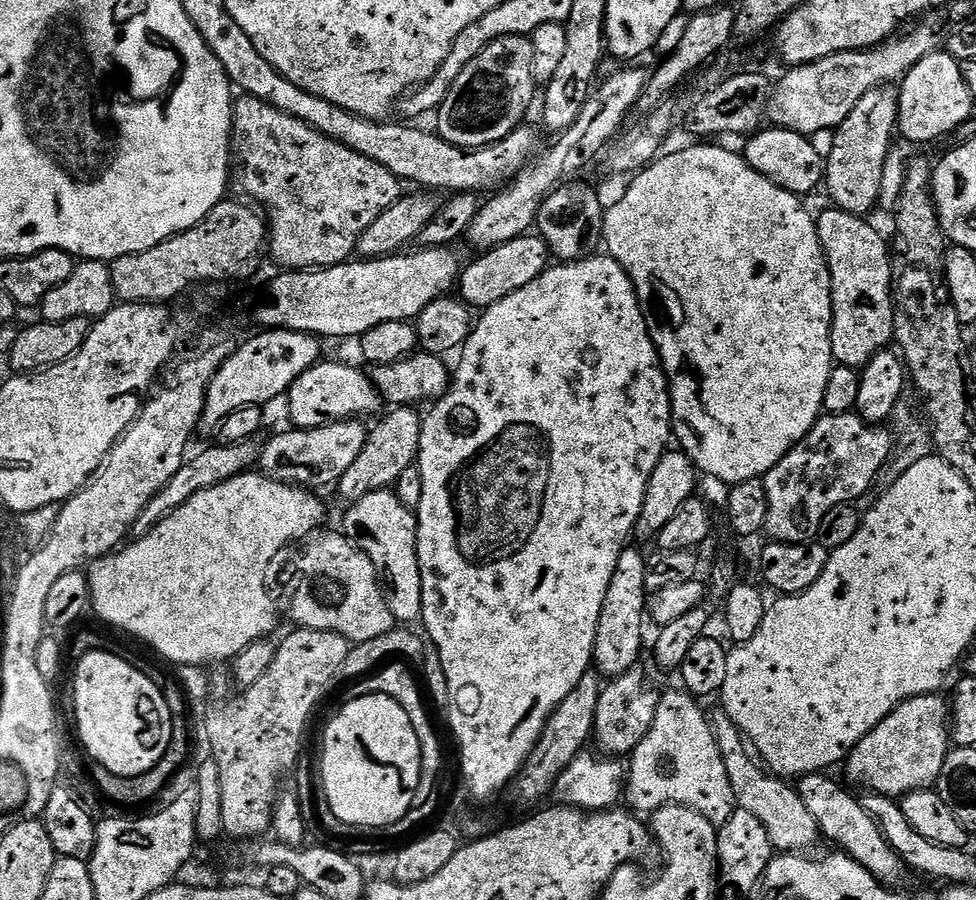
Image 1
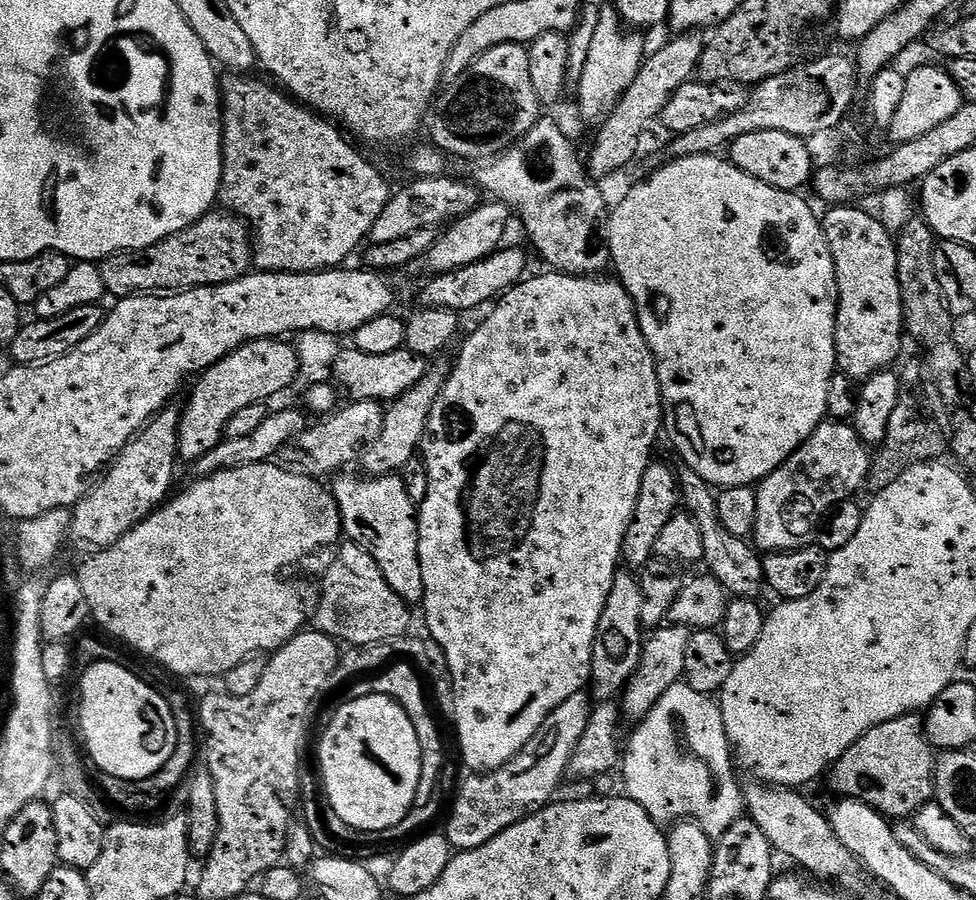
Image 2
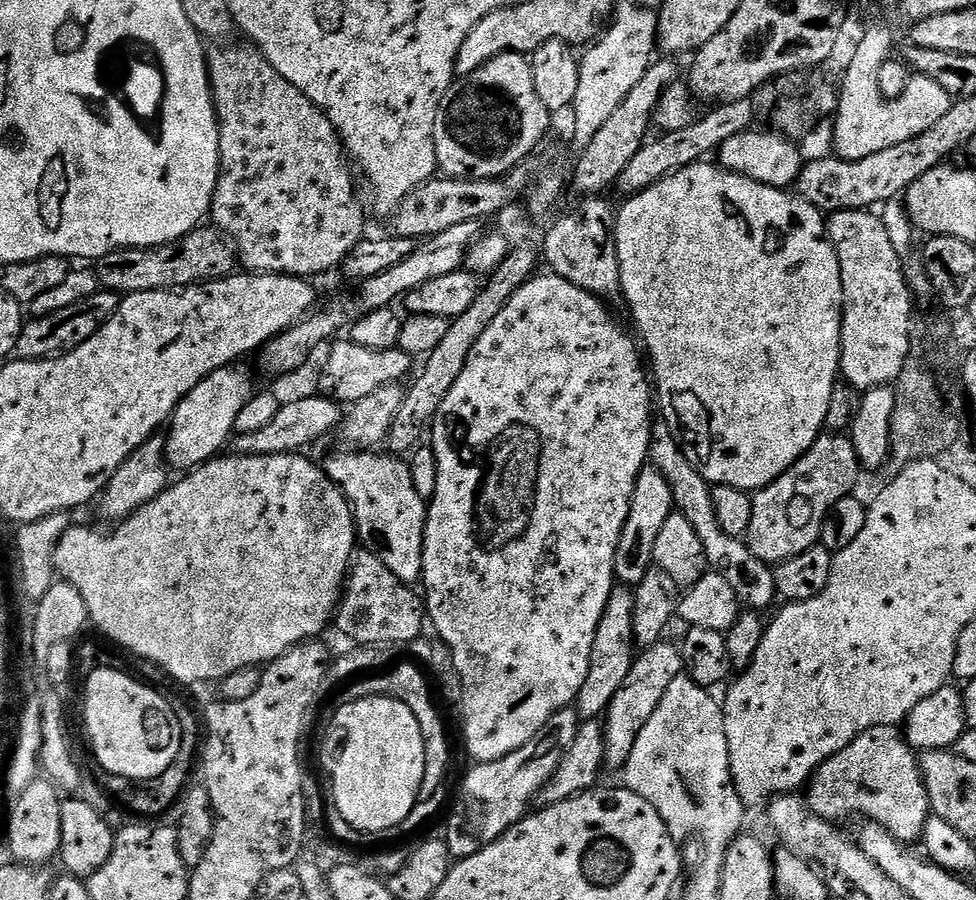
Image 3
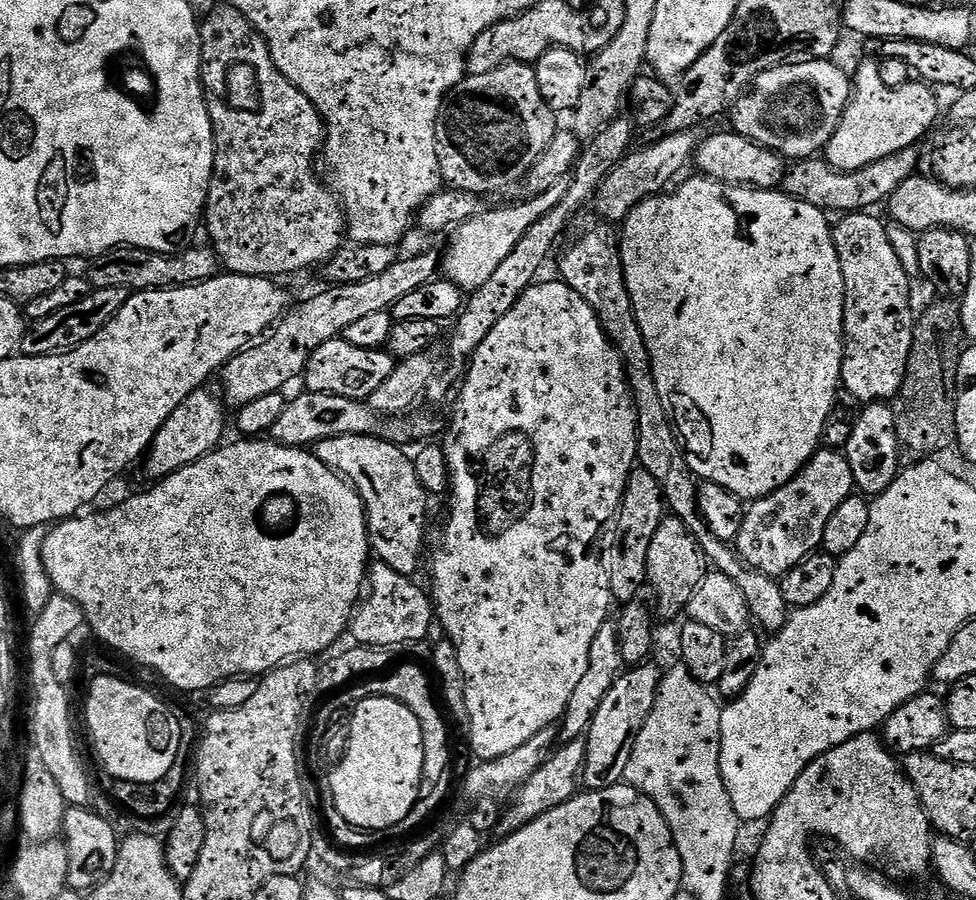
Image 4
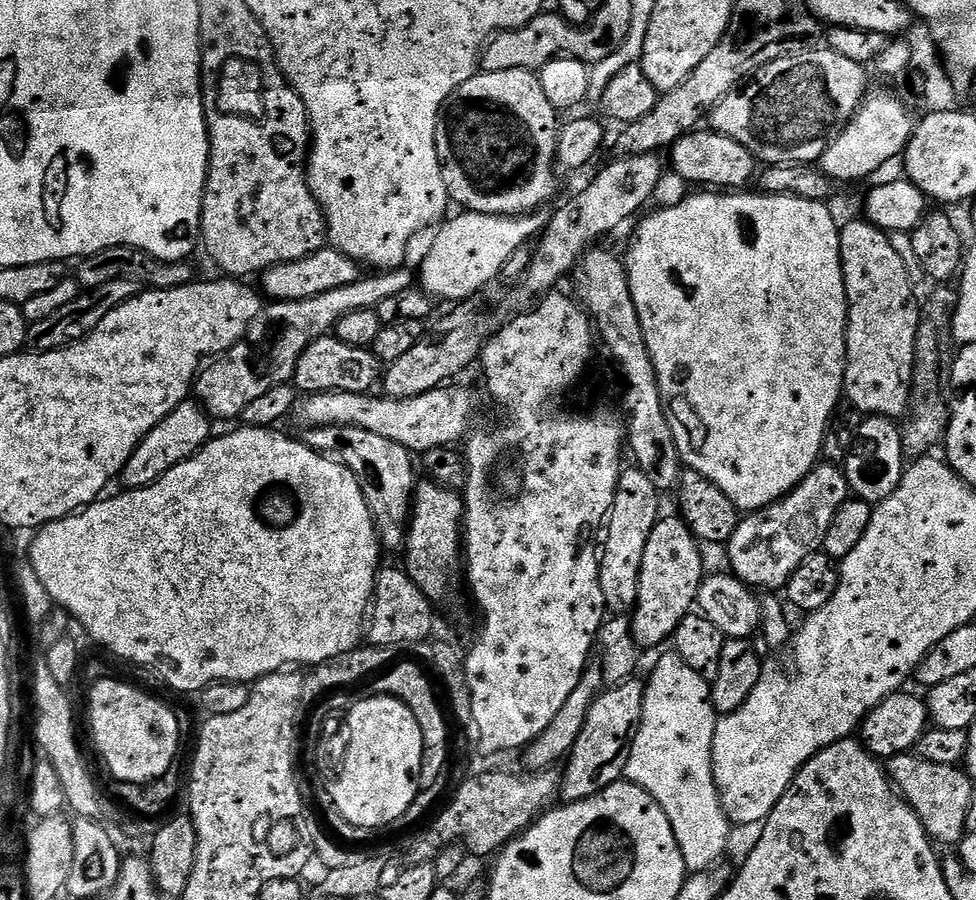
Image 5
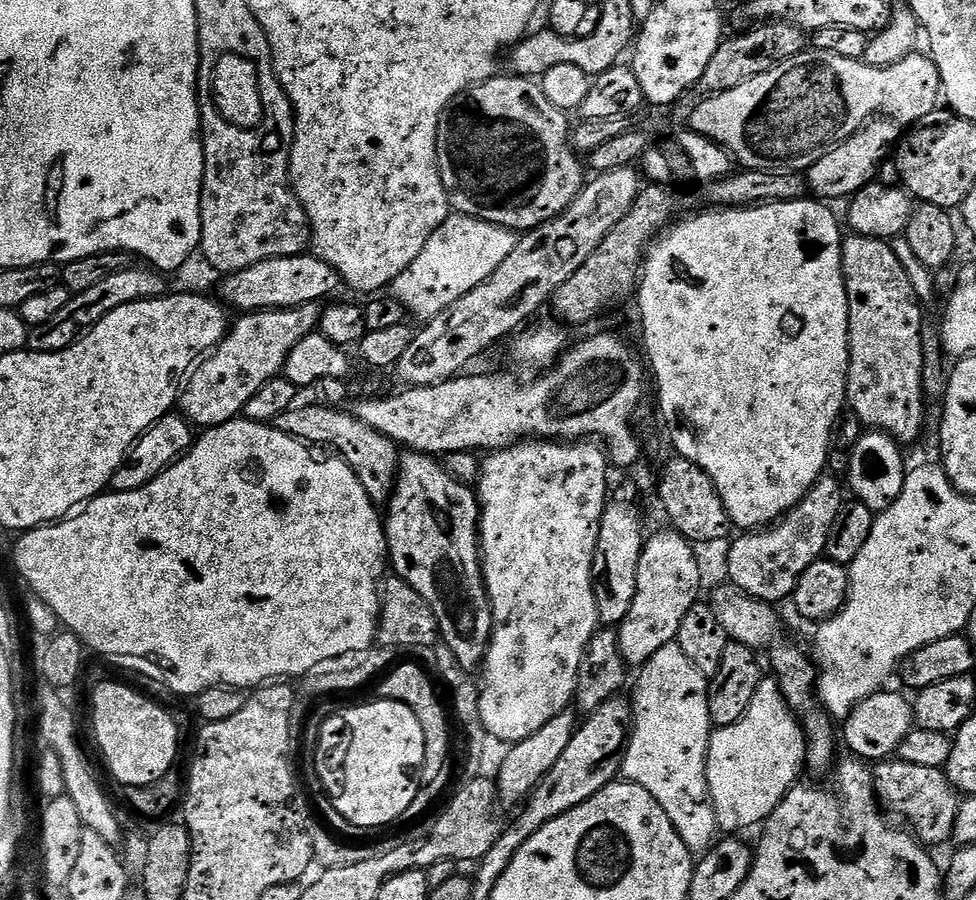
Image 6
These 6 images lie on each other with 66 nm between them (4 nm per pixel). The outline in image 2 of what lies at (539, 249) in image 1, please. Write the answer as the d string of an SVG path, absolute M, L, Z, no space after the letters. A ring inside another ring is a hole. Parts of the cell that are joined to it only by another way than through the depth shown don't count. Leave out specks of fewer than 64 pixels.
M501 247L487 256L485 260L474 262L470 266L462 266L453 272L441 272L433 275L433 280L424 284L420 292L420 308L445 308L451 312L467 314L483 304L491 305L497 298L503 297L509 288L515 288L525 279L528 268L528 256L520 248Z

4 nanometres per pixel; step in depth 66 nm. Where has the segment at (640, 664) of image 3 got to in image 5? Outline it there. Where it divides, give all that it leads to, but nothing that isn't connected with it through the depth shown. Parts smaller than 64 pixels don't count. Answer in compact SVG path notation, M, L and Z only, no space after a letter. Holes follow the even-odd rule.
M640 678L623 680L620 684L605 687L597 696L586 714L586 726L582 726L582 734L578 734L578 742L574 742L572 751L566 757L560 777L559 795L565 801L585 800L602 790L606 790L623 777L626 762L630 758L632 743L636 737L638 726L642 722L642 706L644 705L645 681Z

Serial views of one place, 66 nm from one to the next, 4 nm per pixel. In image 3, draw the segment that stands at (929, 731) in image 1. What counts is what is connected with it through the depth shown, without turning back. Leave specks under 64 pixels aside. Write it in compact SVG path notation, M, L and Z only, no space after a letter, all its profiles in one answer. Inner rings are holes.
M874 726L856 736L854 742L846 746L846 750L838 750L838 754L818 765L806 785L807 792L806 807L811 815L833 822L848 820L851 816L865 816L865 821L881 824L901 842L919 841L930 815L928 791L924 785L924 773L920 770L917 753L905 740L903 731L896 726Z

